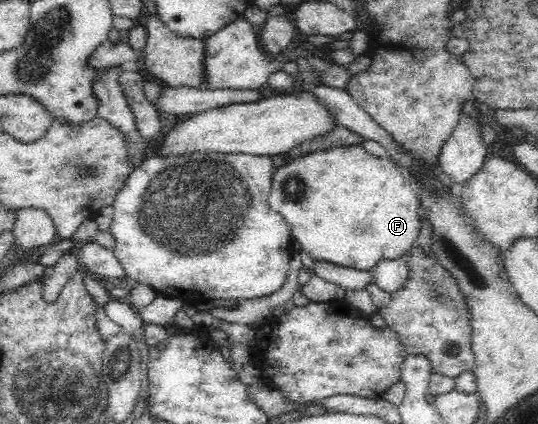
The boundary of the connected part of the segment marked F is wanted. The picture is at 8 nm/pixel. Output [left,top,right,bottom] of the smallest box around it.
[268,145,422,272]

